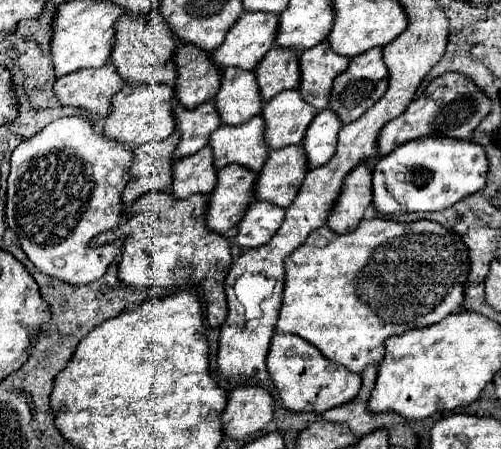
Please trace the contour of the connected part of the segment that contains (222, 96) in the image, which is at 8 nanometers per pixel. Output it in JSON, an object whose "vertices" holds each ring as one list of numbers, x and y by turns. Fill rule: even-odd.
{"vertices":[[227,67,215,105,221,113,221,121,227,125,241,125,255,115,261,115,263,103,261,95,257,95,257,79,253,79,253,71]]}

